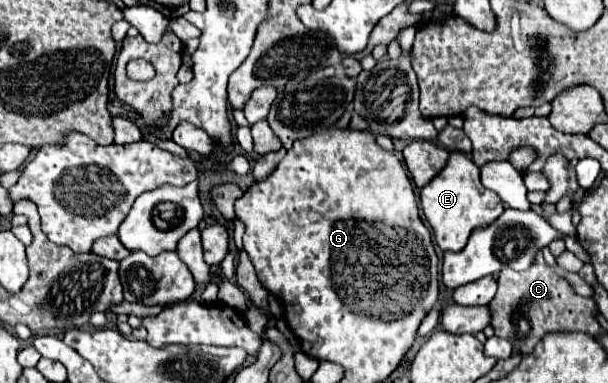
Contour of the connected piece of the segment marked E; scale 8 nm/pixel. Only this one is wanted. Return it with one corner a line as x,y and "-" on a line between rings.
451,153
441,173
421,189
421,209
425,213
425,219
433,227
437,245
443,251
461,251
473,229
493,223
505,211
499,195
481,185
479,167
463,153

